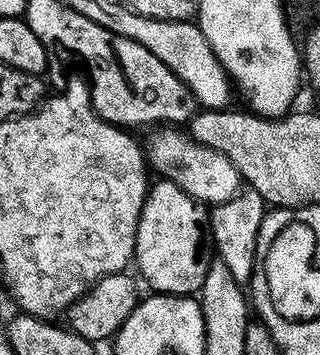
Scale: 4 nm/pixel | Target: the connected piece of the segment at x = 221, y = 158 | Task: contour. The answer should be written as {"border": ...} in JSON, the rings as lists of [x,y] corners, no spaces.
{"border":[[[158,126],[150,134],[150,141],[144,144],[144,156],[149,167],[158,171],[159,177],[180,186],[180,190],[187,192],[193,200],[197,200],[203,206],[223,204],[228,202],[228,198],[238,195],[238,171],[236,166],[232,166],[232,162],[228,162],[224,153],[196,142],[178,126]]]}

